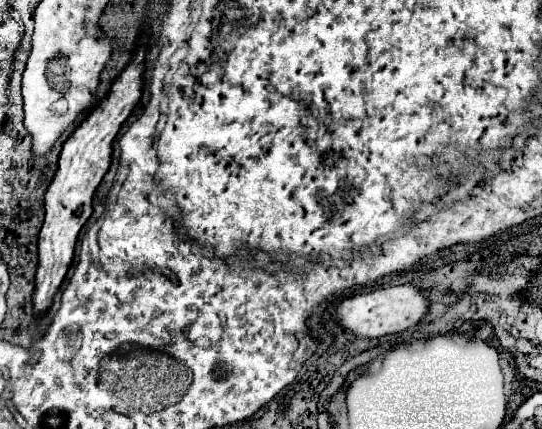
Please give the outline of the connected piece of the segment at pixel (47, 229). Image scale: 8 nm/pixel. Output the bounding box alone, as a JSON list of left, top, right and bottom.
[33,40,145,312]

